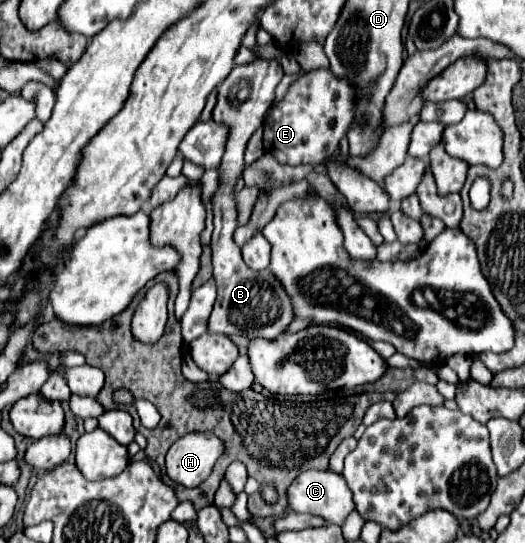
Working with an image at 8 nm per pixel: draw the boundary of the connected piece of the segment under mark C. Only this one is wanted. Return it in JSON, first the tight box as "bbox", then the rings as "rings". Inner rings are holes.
{"bbox":[286,469,354,525],"rings":[[[318,469],[302,471],[292,481],[286,495],[288,495],[288,509],[290,511],[318,515],[318,517],[322,517],[322,519],[326,519],[328,523],[334,523],[334,525],[342,525],[346,521],[346,517],[350,515],[350,511],[354,509],[352,491],[346,485],[346,479],[342,475],[330,471],[330,469],[326,469],[326,471],[318,471]]]}

